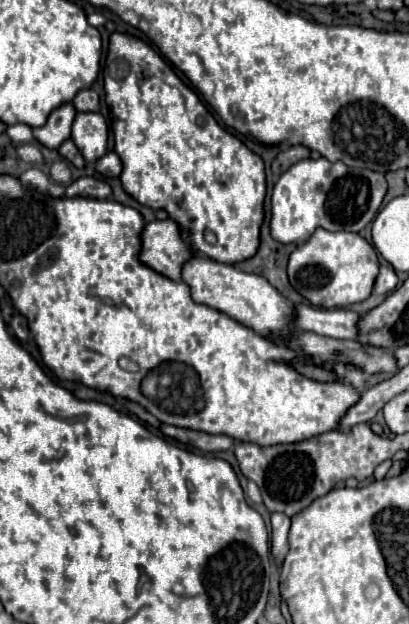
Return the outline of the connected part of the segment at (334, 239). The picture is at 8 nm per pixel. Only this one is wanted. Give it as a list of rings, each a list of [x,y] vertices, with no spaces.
[[[316,229],[314,235],[302,247],[292,251],[290,261],[288,261],[288,277],[290,277],[292,287],[302,297],[306,297],[312,305],[326,307],[326,309],[346,307],[346,305],[360,303],[360,301],[368,299],[370,293],[372,293],[372,287],[374,287],[376,275],[378,275],[378,255],[376,255],[376,251],[372,249],[372,245],[364,237],[360,237],[358,233],[350,233],[350,231],[332,233],[332,231],[326,231],[326,229]]]

